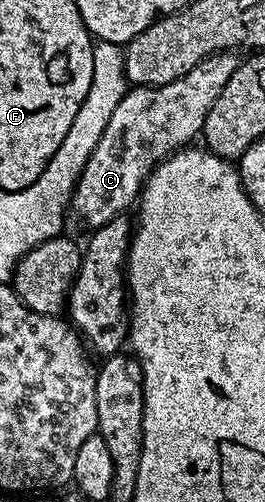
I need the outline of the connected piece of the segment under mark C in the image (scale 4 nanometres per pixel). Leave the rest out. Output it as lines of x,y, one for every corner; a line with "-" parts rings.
234,51
219,52
173,82
156,88
132,87
117,102
109,126
105,126
93,154
89,154
71,193
70,211
76,212
88,224
88,229
100,228
115,216
124,215
126,208
138,201
153,169
174,152
188,147
194,141
191,139
202,133
205,118
209,118
213,102
217,102
217,94
225,90
225,82
233,78
241,63
240,57
235,56
238,55

